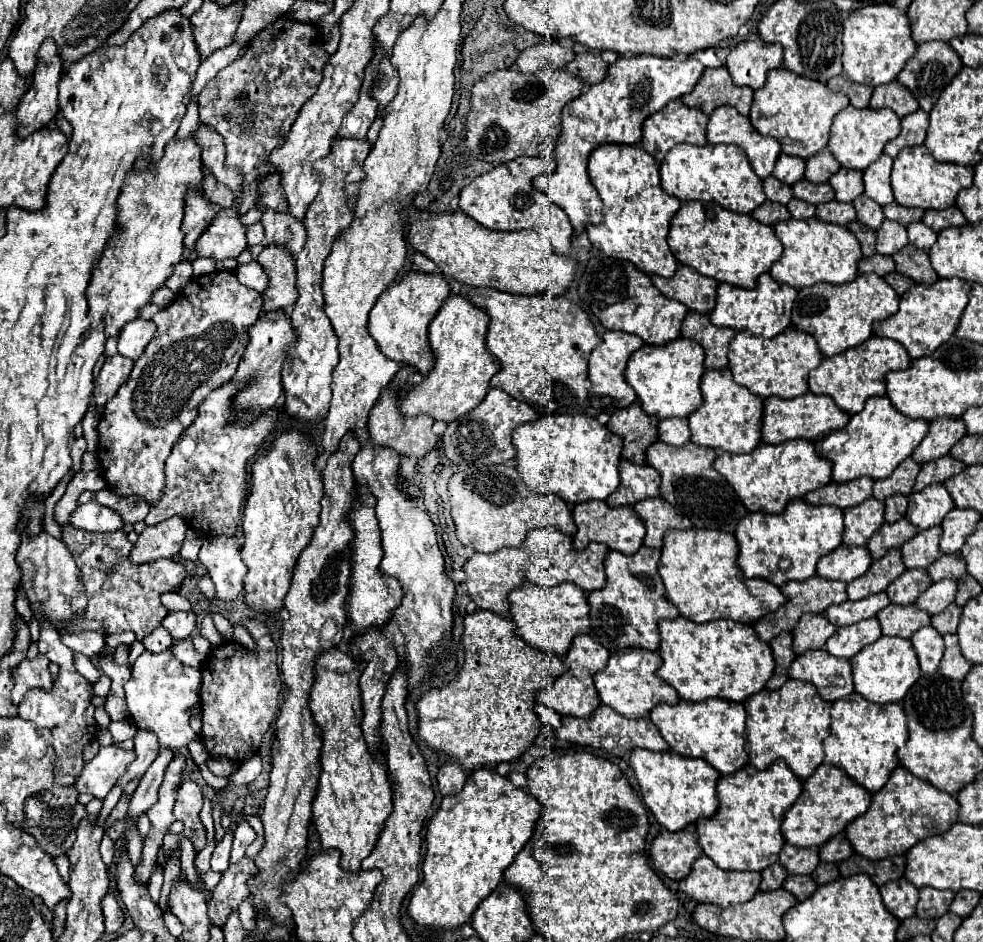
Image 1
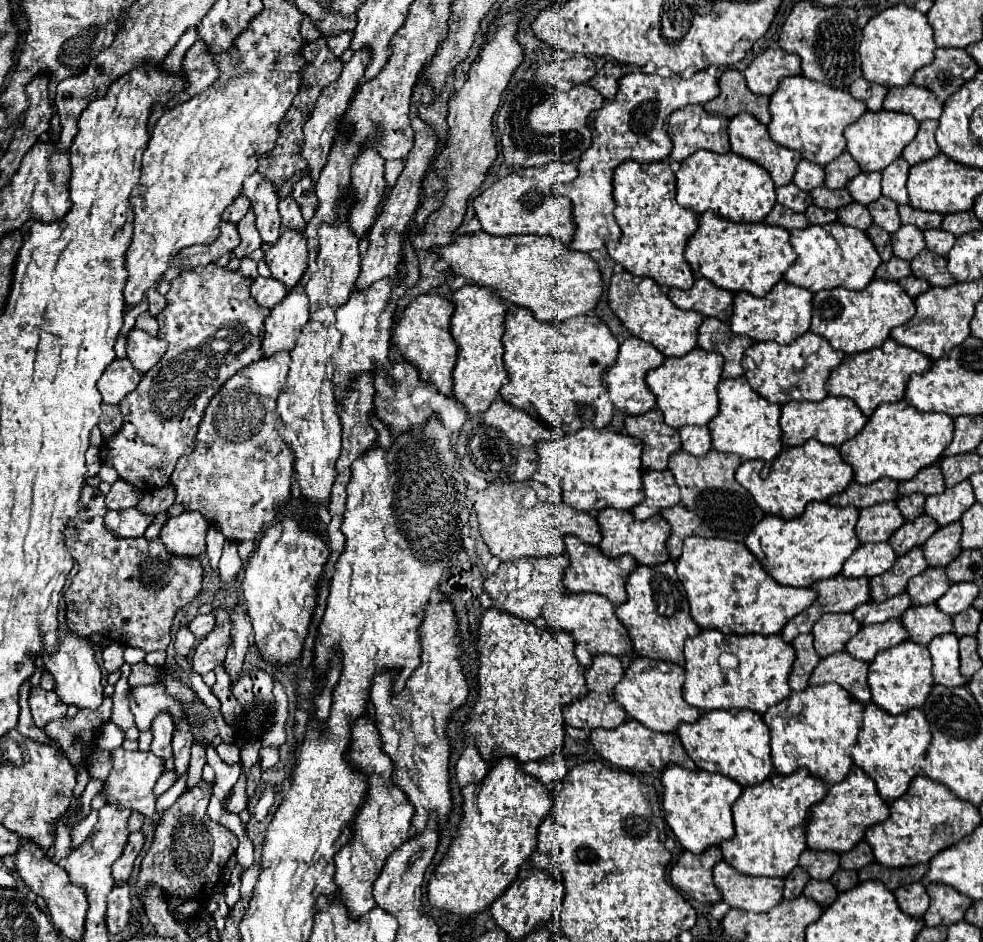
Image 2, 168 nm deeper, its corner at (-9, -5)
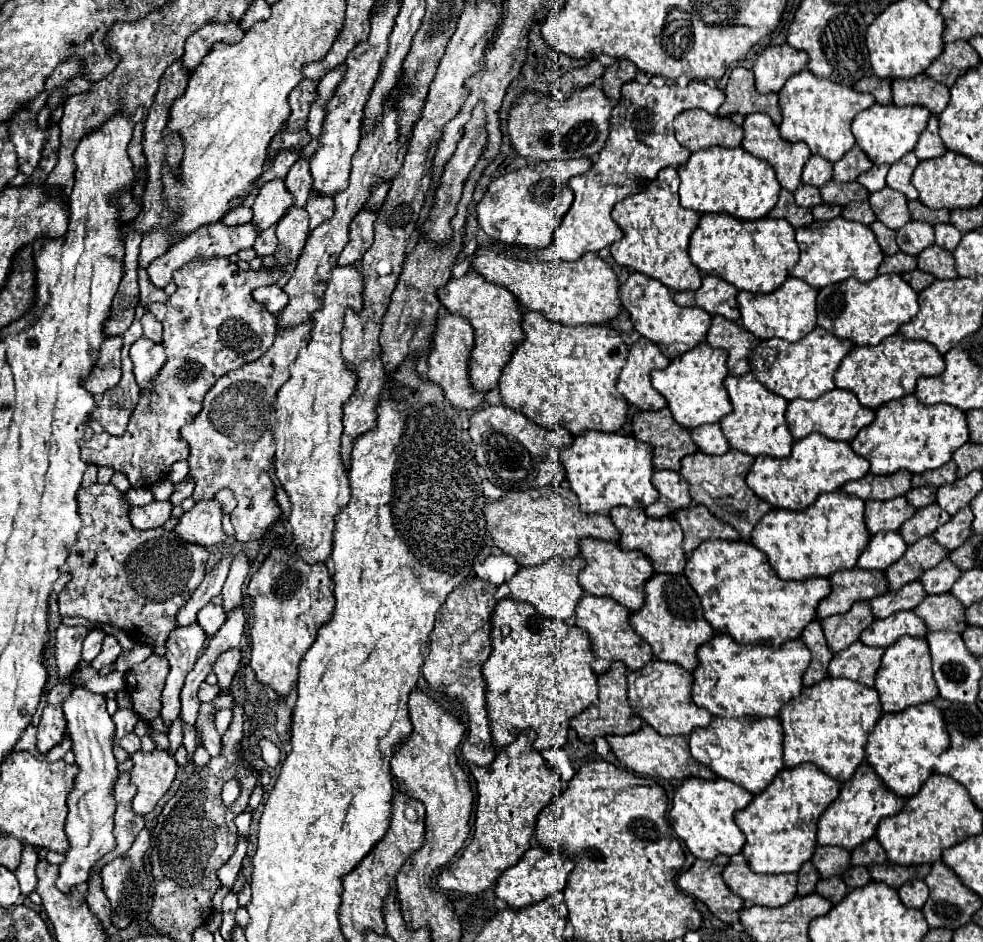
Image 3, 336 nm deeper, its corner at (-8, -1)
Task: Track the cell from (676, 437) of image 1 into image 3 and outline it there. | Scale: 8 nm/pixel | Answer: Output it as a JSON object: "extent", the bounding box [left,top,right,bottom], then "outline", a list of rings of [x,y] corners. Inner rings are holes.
{"extent":[691,424,729,454],"outline":[[[703,424],[691,430],[691,438],[695,446],[705,454],[723,454],[729,450],[729,444],[719,430],[719,424]]]}

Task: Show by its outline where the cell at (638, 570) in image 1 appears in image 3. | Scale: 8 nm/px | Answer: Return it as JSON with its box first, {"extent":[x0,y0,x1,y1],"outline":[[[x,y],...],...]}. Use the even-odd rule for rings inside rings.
{"extent":[629,574,715,672],"outline":[[[653,574],[645,584],[645,602],[637,612],[631,612],[629,624],[651,646],[655,658],[675,662],[689,672],[697,666],[697,648],[715,636],[715,630],[703,618],[695,590],[683,574]]]}

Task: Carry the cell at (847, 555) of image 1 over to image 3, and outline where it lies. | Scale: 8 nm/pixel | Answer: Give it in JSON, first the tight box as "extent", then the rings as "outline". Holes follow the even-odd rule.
{"extent":[857,532,907,570],"outline":[[[899,532],[873,534],[857,560],[857,566],[865,570],[885,570],[887,566],[897,562],[905,550],[907,544],[903,542]]]}

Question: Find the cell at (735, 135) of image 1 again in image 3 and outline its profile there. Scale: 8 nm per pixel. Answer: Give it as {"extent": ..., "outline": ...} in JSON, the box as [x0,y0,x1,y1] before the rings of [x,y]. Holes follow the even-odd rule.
{"extent":[741,114,811,192],"outline":[[[747,114],[745,116],[745,120],[743,120],[743,142],[741,142],[741,148],[747,150],[749,154],[761,158],[761,160],[767,160],[773,166],[779,184],[785,190],[789,190],[789,192],[793,192],[801,184],[803,164],[811,156],[809,148],[803,142],[785,142],[779,136],[779,130],[773,124],[773,120],[769,116],[765,116],[765,114]]]}

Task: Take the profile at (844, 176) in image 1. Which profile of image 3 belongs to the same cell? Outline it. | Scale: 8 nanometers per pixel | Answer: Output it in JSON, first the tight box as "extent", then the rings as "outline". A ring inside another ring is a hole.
{"extent":[857,164,889,192],"outline":[[[881,164],[881,166],[871,166],[867,172],[863,172],[857,182],[861,186],[865,186],[869,192],[877,192],[885,186],[885,176],[887,176],[889,164]]]}

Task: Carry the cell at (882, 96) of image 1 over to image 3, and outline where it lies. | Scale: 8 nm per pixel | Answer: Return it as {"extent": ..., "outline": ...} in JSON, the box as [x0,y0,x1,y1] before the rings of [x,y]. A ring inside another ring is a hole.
{"extent":[893,74,949,114],"outline":[[[919,74],[909,80],[893,80],[893,104],[895,106],[923,106],[931,114],[941,114],[949,104],[949,88]]]}

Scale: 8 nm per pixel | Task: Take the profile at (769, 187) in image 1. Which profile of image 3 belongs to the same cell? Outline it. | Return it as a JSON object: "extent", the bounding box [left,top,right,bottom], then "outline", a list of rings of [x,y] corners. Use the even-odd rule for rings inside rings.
{"extent":[793,184,821,208],"outline":[[[801,184],[801,186],[793,192],[793,196],[795,196],[797,206],[801,206],[801,208],[813,208],[813,206],[821,204],[821,194],[819,194],[819,188],[815,188],[815,186],[805,186],[805,184]]]}

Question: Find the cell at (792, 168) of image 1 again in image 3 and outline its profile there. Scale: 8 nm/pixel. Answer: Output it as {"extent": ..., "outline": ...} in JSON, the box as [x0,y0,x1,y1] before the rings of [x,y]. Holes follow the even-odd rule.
{"extent":[801,156,833,188],"outline":[[[811,156],[811,158],[807,160],[807,164],[803,166],[803,176],[801,176],[803,184],[821,188],[821,186],[823,186],[825,182],[829,182],[831,176],[833,176],[833,168],[831,168],[831,166],[833,166],[833,164],[827,162],[825,158],[821,158],[821,156]]]}

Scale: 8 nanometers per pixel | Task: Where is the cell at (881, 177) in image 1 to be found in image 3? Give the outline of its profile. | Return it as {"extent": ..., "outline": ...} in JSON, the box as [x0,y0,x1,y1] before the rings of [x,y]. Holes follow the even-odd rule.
{"extent":[887,152,919,200],"outline":[[[913,152],[905,154],[901,160],[897,160],[887,174],[887,186],[893,190],[899,190],[907,196],[907,200],[917,200],[917,190],[911,184],[911,174],[915,170],[915,166],[919,164],[919,160],[915,158]]]}

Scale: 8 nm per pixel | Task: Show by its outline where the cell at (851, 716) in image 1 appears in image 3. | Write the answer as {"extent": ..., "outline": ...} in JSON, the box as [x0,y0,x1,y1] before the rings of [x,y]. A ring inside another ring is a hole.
{"extent":[865,704,949,798],"outline":[[[919,704],[897,714],[883,714],[869,734],[865,746],[865,760],[875,768],[877,776],[901,798],[919,792],[921,784],[931,776],[935,758],[949,746],[945,724],[939,708],[933,704]]]}

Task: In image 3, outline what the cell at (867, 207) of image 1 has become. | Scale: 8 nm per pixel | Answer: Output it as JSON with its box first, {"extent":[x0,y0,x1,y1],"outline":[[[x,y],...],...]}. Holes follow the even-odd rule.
{"extent":[869,186,911,230],"outline":[[[889,186],[873,192],[869,196],[869,204],[871,204],[877,220],[883,222],[891,230],[899,230],[903,224],[907,224],[911,220],[909,208],[907,208],[907,198]]]}

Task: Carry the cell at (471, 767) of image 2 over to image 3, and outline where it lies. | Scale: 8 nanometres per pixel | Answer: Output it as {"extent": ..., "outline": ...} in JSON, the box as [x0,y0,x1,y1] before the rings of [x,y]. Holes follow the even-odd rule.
{"extent":[421,580,497,766],"outline":[[[471,580],[461,584],[463,588],[455,588],[443,608],[437,612],[435,628],[431,632],[431,654],[427,656],[421,672],[425,680],[435,688],[445,692],[449,698],[455,698],[455,708],[459,702],[469,714],[469,738],[461,746],[463,762],[477,764],[477,766],[489,766],[495,758],[495,748],[491,754],[491,732],[489,732],[489,718],[485,710],[485,680],[481,674],[483,662],[491,654],[489,644],[489,618],[497,604],[495,590],[497,586],[491,586],[483,580]]]}

